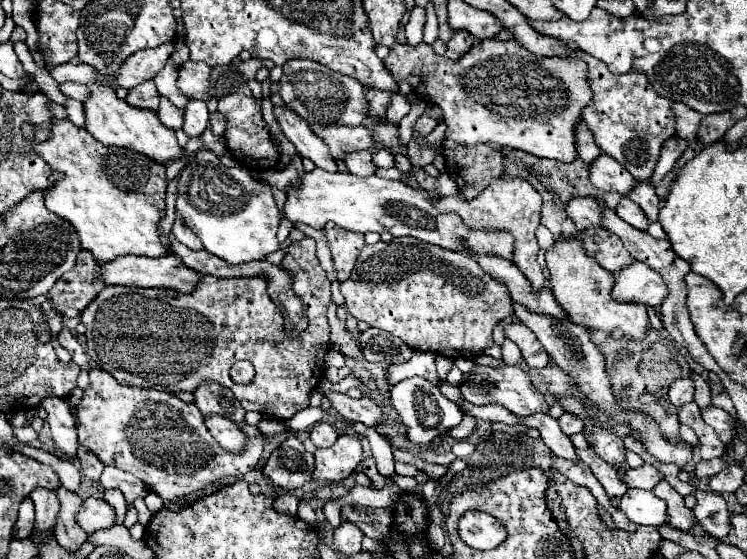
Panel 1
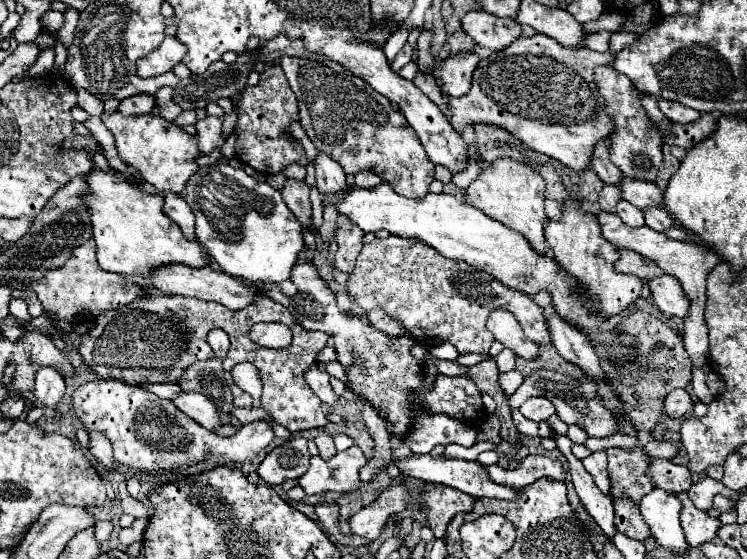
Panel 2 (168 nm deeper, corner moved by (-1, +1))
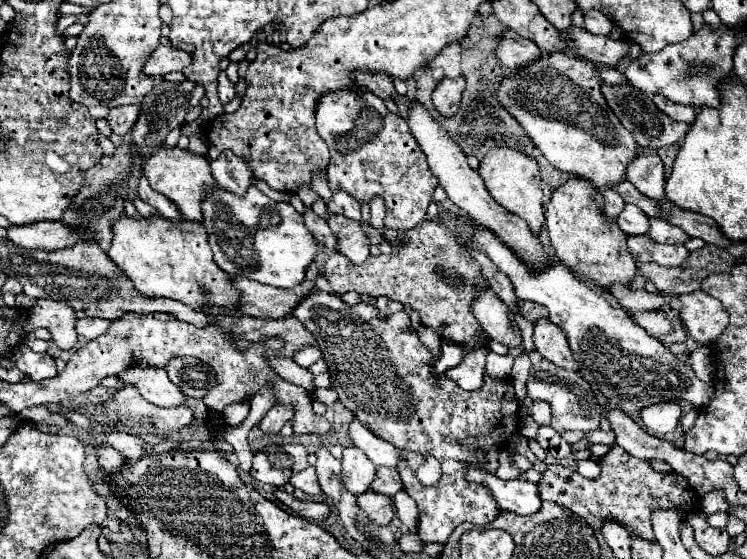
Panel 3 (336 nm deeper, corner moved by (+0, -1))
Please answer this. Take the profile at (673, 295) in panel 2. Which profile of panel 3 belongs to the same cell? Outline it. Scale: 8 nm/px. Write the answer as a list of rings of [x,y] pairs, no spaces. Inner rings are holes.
[[[695,291],[691,295],[681,295],[679,297],[683,307],[681,307],[681,319],[689,329],[689,335],[699,341],[699,343],[707,343],[717,339],[727,323],[729,323],[729,315],[723,309],[723,305],[719,303],[719,299],[703,293],[703,291]]]

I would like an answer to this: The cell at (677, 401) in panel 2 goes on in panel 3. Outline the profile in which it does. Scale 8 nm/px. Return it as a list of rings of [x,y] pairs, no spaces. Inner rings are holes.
[[[659,403],[641,411],[641,421],[653,435],[667,435],[679,425],[681,405],[677,403]]]

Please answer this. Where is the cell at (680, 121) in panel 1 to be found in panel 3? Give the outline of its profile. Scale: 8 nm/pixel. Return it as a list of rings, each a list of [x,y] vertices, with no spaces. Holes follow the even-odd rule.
[[[653,95],[653,103],[655,103],[665,115],[669,115],[669,117],[675,119],[675,121],[693,123],[693,119],[695,119],[695,109],[693,109],[691,105],[673,103],[671,99],[667,99],[667,97],[663,97],[663,95]]]

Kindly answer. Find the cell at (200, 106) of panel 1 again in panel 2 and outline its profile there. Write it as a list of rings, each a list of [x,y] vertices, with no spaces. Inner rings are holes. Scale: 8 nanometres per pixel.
[[[206,117],[206,119],[198,119],[196,121],[196,139],[198,139],[198,149],[204,151],[204,153],[210,153],[214,147],[220,147],[222,145],[222,135],[220,135],[220,129],[222,129],[222,121],[216,119],[216,117]]]

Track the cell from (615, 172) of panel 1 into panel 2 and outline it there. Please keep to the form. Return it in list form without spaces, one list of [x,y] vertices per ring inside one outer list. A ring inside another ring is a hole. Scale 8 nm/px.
[[[624,177],[620,189],[622,189],[622,199],[630,201],[638,209],[646,209],[650,205],[662,205],[662,191],[654,183]]]

